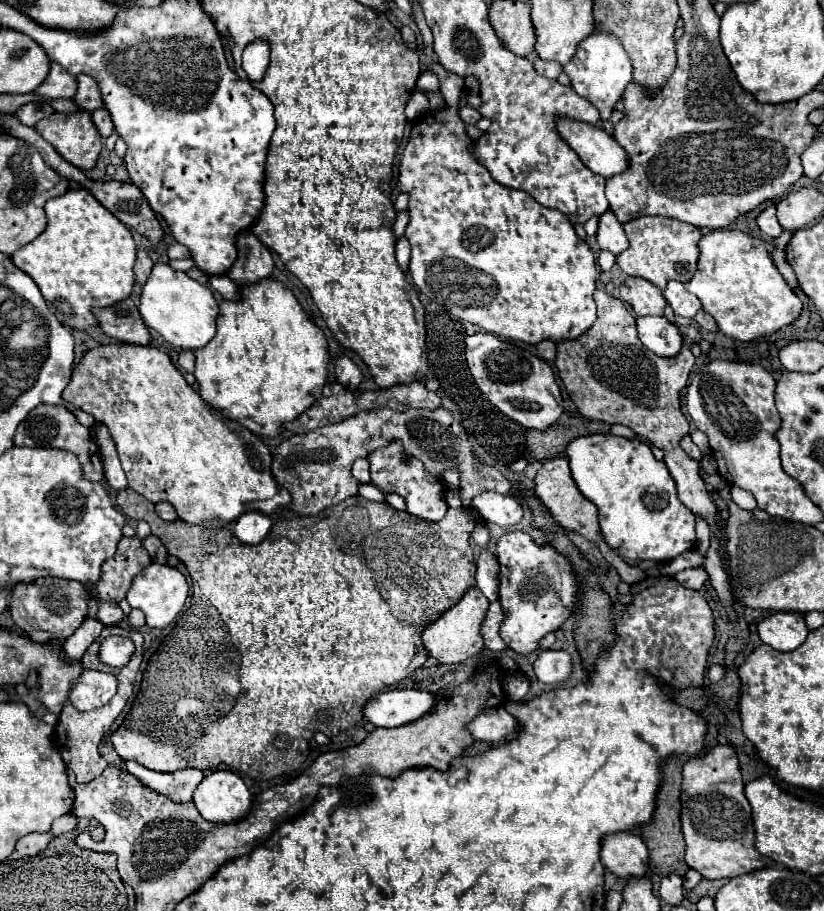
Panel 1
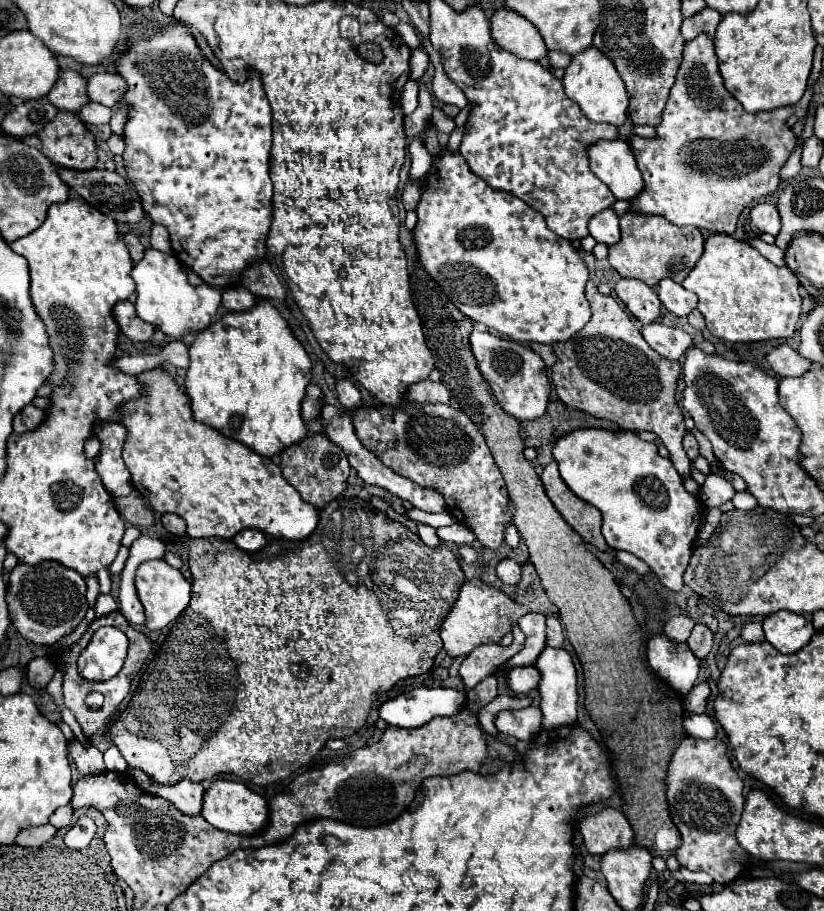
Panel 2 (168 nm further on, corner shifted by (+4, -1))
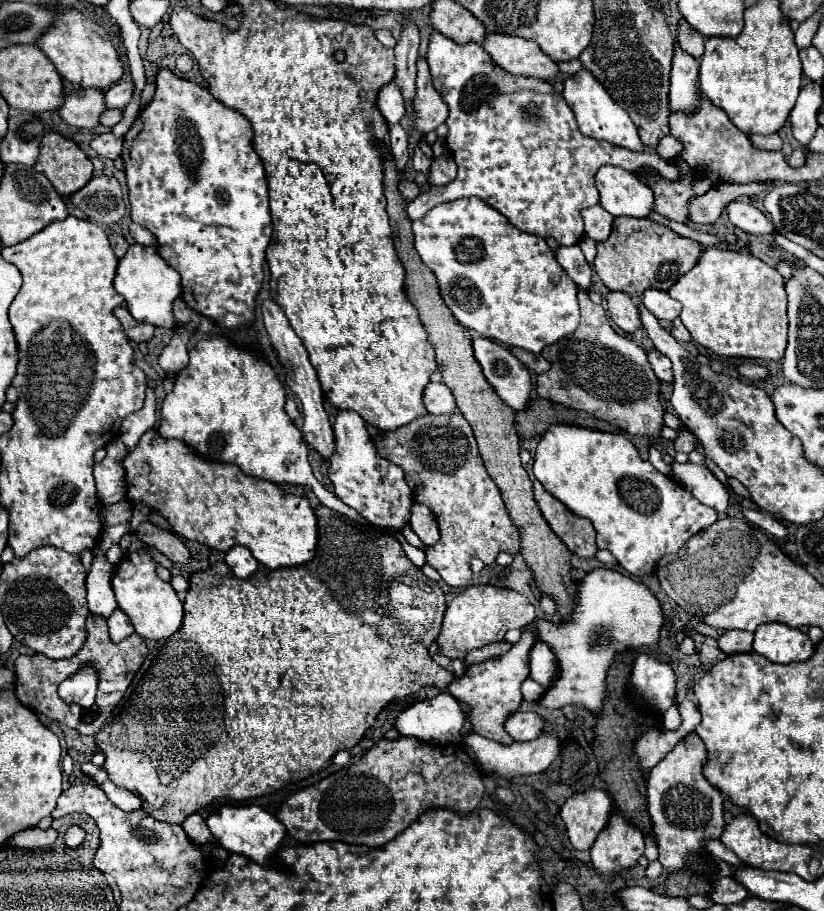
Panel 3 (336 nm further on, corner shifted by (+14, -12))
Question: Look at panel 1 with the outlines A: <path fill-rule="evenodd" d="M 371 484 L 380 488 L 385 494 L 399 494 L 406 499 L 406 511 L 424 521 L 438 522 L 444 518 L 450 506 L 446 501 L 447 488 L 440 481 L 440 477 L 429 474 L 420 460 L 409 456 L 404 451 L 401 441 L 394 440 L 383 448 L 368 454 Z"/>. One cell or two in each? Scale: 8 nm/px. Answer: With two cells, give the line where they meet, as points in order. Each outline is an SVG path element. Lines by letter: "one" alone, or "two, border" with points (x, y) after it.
A: one

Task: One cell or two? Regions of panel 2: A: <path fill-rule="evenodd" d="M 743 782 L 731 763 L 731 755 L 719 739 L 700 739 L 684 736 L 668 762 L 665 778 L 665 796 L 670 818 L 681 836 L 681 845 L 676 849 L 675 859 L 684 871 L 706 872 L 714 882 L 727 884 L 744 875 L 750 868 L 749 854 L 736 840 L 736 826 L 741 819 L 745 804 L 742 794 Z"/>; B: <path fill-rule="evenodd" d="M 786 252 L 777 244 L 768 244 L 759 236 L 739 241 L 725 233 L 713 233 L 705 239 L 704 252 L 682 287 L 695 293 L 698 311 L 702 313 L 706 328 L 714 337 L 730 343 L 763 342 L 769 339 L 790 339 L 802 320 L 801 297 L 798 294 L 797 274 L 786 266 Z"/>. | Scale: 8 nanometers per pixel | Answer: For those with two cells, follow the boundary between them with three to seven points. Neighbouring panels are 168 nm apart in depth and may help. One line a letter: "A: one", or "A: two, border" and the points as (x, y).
A: one
B: two, border (744, 240), (777, 266), (785, 266)

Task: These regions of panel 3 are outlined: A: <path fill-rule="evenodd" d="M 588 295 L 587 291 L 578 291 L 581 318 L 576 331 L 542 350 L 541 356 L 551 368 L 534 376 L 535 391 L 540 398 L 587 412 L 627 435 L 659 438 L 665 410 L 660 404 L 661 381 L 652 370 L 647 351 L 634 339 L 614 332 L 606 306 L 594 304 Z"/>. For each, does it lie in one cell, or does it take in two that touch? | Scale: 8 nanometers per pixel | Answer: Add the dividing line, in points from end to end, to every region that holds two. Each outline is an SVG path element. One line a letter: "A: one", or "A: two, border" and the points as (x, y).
A: one

